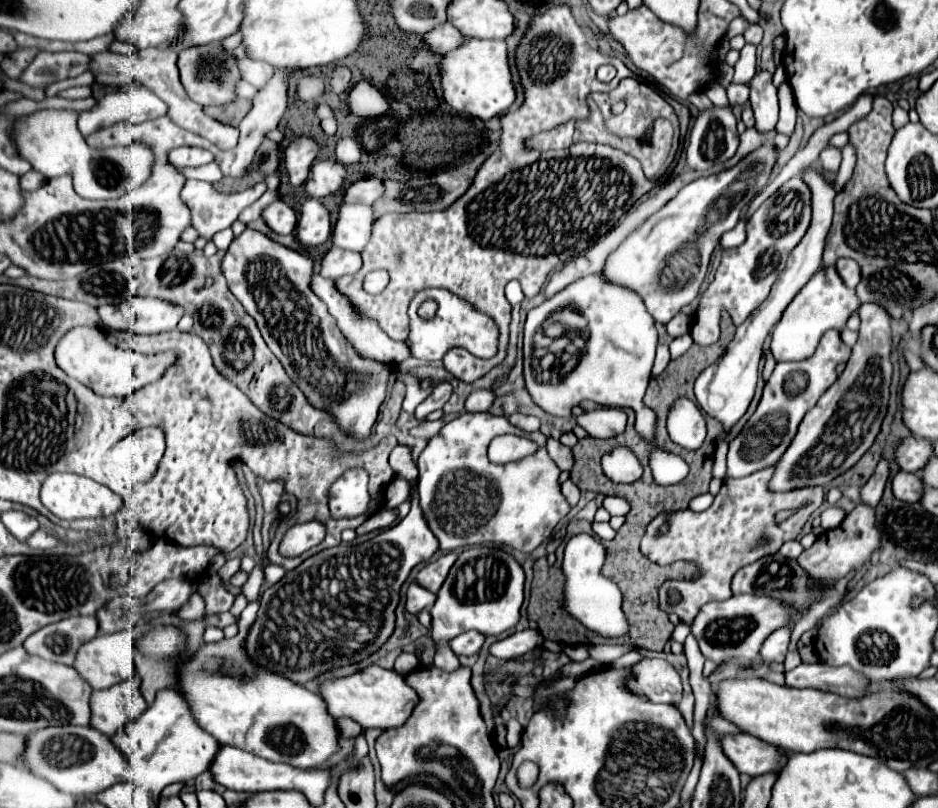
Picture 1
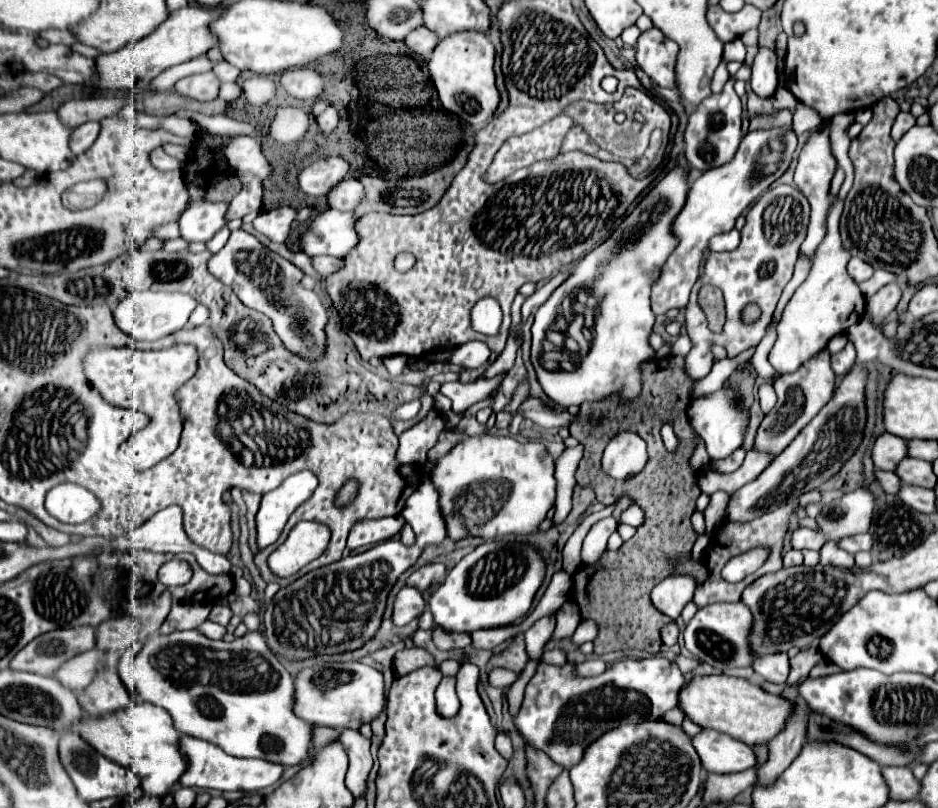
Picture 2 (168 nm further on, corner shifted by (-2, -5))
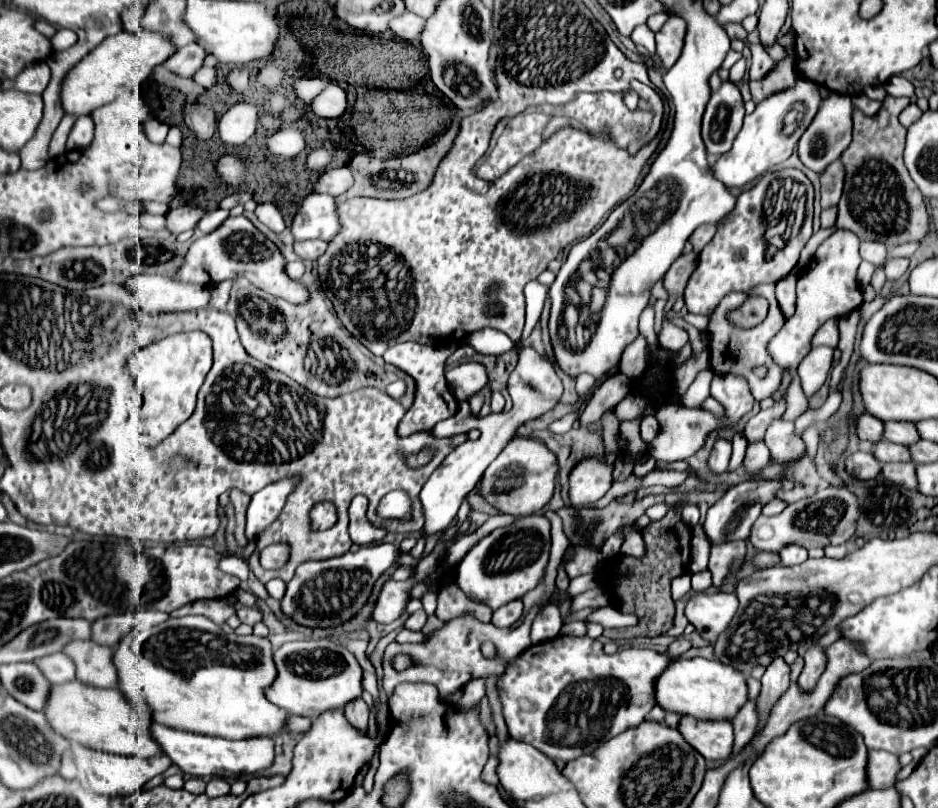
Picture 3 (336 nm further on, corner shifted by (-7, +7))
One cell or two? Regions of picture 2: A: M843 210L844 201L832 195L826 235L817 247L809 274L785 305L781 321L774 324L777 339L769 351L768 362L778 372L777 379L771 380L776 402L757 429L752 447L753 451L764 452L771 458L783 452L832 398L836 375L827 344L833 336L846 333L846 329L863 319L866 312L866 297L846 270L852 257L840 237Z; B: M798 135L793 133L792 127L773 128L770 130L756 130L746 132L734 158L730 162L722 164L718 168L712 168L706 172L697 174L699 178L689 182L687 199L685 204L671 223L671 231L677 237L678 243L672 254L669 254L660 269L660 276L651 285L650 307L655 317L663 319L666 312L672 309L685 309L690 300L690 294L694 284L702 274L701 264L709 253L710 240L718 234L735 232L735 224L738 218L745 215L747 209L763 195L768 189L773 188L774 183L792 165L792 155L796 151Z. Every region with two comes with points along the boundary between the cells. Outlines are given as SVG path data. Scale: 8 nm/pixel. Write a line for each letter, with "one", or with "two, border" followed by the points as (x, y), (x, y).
A: two, border (826, 347), (815, 352), (794, 371), (778, 375)
B: one

